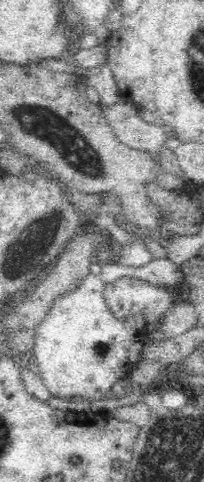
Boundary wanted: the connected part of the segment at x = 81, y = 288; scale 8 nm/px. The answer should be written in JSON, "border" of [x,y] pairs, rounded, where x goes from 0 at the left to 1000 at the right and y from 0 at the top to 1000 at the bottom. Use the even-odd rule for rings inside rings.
{"border":[[[824,535],[750,537],[686,554],[515,544],[480,564],[426,573],[363,604],[275,616],[225,662],[176,678],[162,720],[186,776],[255,822],[500,828],[534,817],[559,795],[623,782],[686,751],[706,712],[735,695],[725,672],[696,658],[564,662],[520,633],[515,595],[598,575],[672,575],[814,600],[853,598],[907,579],[887,552]]]}

